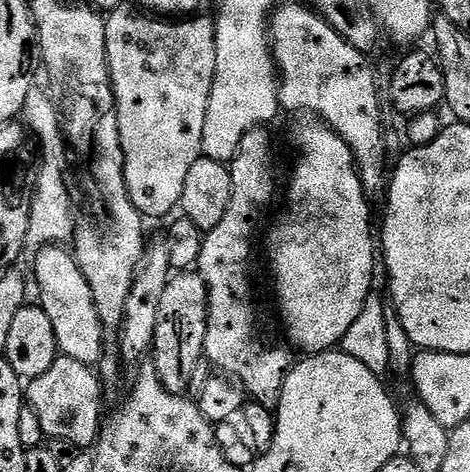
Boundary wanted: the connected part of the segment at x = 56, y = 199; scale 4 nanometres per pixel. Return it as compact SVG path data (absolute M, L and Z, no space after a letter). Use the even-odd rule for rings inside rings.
M36 87L28 93L23 118L27 128L37 136L48 135L48 139L40 145L40 162L38 165L38 181L34 190L32 213L28 219L28 237L26 251L37 253L42 247L66 245L73 240L76 218L74 219L74 199L70 196L70 187L66 184L66 145L67 140L61 139L62 119L59 119L55 105L51 99Z

